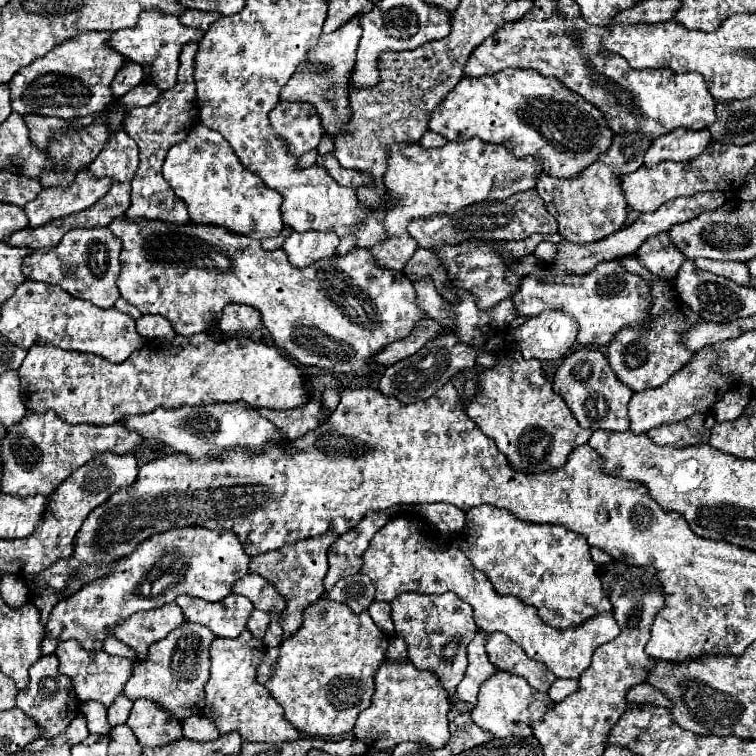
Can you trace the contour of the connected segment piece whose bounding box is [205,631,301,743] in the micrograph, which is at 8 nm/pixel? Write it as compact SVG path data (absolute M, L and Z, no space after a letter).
M249 631L235 639L215 639L211 645L211 679L205 685L207 715L221 733L237 731L245 741L281 743L299 739L299 731L283 717L283 707L257 683L257 667L263 661L265 645Z

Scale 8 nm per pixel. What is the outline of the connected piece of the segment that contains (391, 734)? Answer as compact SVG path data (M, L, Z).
M385 661L379 665L381 669L375 673L375 693L373 693L373 703L369 709L365 709L363 713L359 713L357 723L355 723L355 737L361 739L371 751L385 751L395 747L399 741L419 741L419 743L427 743L433 749L443 747L449 741L449 721L447 721L447 713L451 707L449 701L449 693L443 689L443 685L439 683L435 673L429 671L419 671L415 669L409 661L399 661L399 665L395 665L393 661Z

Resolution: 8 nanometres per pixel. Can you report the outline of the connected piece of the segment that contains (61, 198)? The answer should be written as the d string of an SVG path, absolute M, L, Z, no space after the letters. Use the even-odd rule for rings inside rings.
M89 169L77 171L73 183L67 189L49 187L43 189L35 201L25 205L29 227L41 227L53 219L79 213L97 203L111 189L111 177L93 177Z

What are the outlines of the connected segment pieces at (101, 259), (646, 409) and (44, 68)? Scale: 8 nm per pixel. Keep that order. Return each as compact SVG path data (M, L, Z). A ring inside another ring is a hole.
M107 227L71 229L59 241L57 247L33 251L27 257L23 257L21 271L31 281L59 285L61 289L65 289L69 295L75 295L77 299L91 301L97 307L109 309L119 297L119 289L117 289L117 277L121 271L119 253L121 253L121 243Z
M705 347L705 351L703 349L697 351L693 359L683 369L679 369L667 383L649 391L639 391L631 397L627 407L629 423L631 423L629 429L635 433L647 433L649 429L659 425L675 423L695 413L707 413L719 401L721 391L725 395L733 387L735 387L735 381L731 381L731 377L723 377L719 371L715 371L715 349Z
M95 31L83 33L75 39L63 41L59 47L51 49L45 57L35 59L31 65L23 67L11 81L11 107L19 115L37 113L59 119L75 119L95 115L111 103L111 81L123 67L125 57L117 51L107 49L107 39L111 33Z

